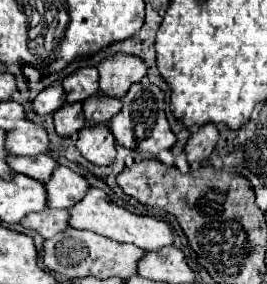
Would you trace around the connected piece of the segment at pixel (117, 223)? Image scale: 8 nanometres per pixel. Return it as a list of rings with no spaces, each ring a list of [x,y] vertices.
[[[87,189],[83,199],[69,209],[69,227],[73,229],[89,229],[97,235],[121,241],[121,243],[133,243],[141,249],[159,249],[173,243],[173,233],[167,227],[167,223],[155,219],[155,217],[143,217],[133,215],[123,207],[117,207],[101,189]]]

